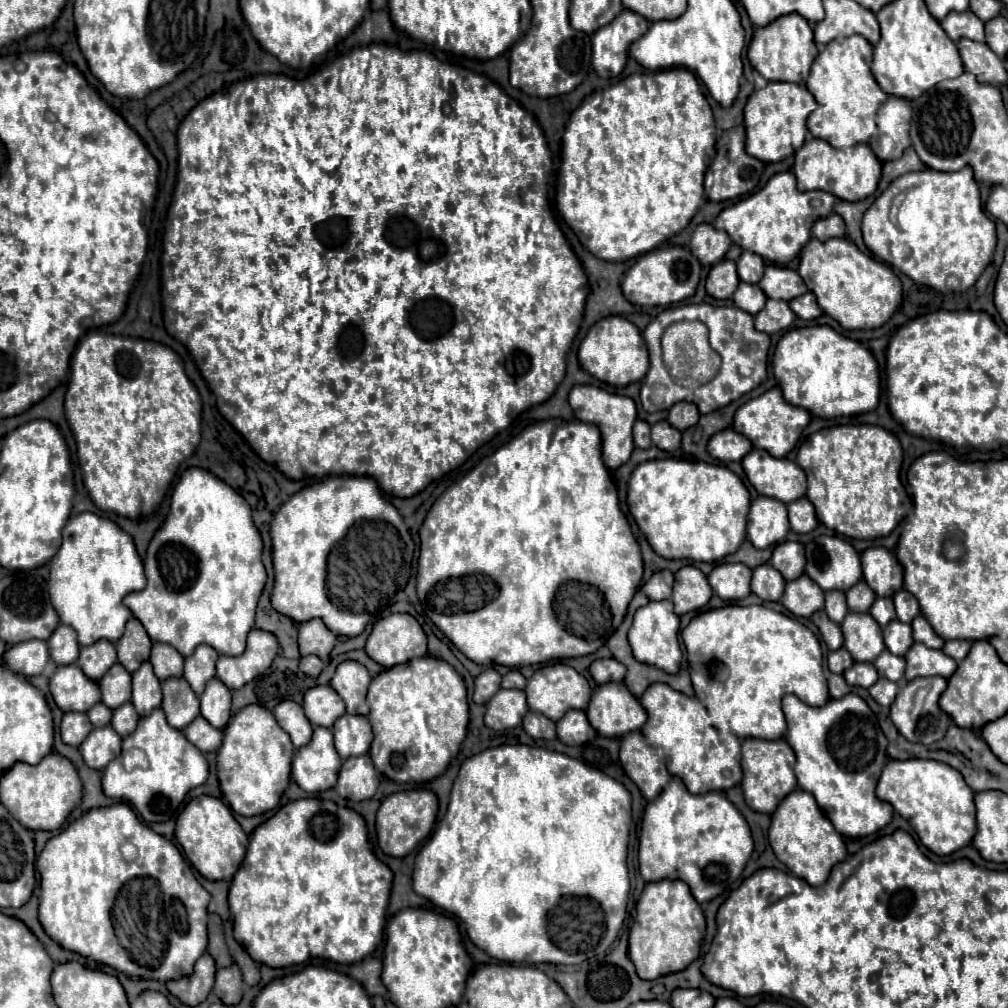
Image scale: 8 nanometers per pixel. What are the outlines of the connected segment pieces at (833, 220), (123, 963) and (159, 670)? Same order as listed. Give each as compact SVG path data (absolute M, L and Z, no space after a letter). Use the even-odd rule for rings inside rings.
M830 213L828 217L820 217L812 227L812 235L820 241L830 237L844 237L844 219L840 219L840 215L836 213Z
M116 803L116 805L110 805L110 807L98 807L98 809L86 811L80 819L70 823L64 831L60 831L56 837L52 837L46 843L44 851L40 853L40 857L36 861L36 867L40 871L40 889L42 889L42 893L40 893L40 923L44 927L44 931L58 945L62 945L68 951L74 951L74 953L80 953L80 955L90 957L94 961L100 961L104 965L110 965L116 971L124 971L124 973L128 973L132 977L156 979L156 981L162 981L162 983L170 981L170 979L178 979L182 975L188 975L192 971L196 959L206 951L206 945L208 945L208 939L206 939L206 917L208 917L208 911L206 911L206 907L210 903L210 893L196 881L190 863L182 857L178 847L170 839L154 833L146 823L142 823L128 803ZM124 843L132 843L138 849L138 857L134 861L126 861L122 857L120 845L124 845Z
M154 643L150 663L154 665L154 673L160 681L168 677L182 677L184 657L168 643Z

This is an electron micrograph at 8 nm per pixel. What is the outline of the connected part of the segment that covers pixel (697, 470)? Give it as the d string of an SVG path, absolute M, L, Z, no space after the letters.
M688 459L640 463L628 481L628 509L650 547L666 559L720 561L746 539L750 493L742 479L724 465Z

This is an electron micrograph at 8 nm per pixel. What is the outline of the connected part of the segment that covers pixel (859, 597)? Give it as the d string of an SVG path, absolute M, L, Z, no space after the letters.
M860 579L854 587L850 587L846 591L846 601L848 601L848 609L856 611L856 613L864 613L870 609L870 605L874 603L876 595L874 591L868 587L868 583L864 583L864 579Z

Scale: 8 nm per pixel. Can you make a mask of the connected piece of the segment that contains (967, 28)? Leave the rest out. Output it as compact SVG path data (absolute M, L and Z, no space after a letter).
M950 11L942 21L942 29L952 41L958 41L960 37L968 37L972 41L984 41L984 21L976 17L972 11Z

